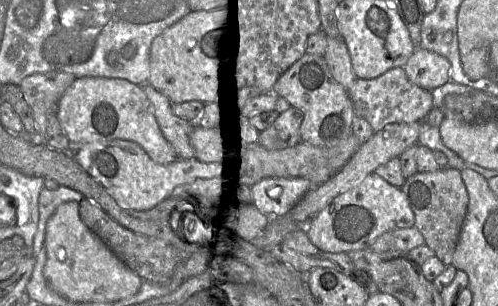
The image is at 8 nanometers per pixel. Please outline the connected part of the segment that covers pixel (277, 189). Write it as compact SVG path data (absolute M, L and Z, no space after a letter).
M301 177L263 178L250 186L250 201L269 217L284 216L312 187Z

